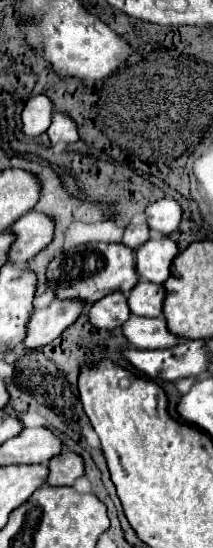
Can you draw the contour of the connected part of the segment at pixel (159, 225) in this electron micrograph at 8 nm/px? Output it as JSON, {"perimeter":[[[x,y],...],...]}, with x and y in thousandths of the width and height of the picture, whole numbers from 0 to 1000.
{"perimeter":[[[761,361],[732,365],[685,380],[695,391],[695,412],[732,427],[808,427],[845,405],[854,405],[854,380],[817,361]]]}

